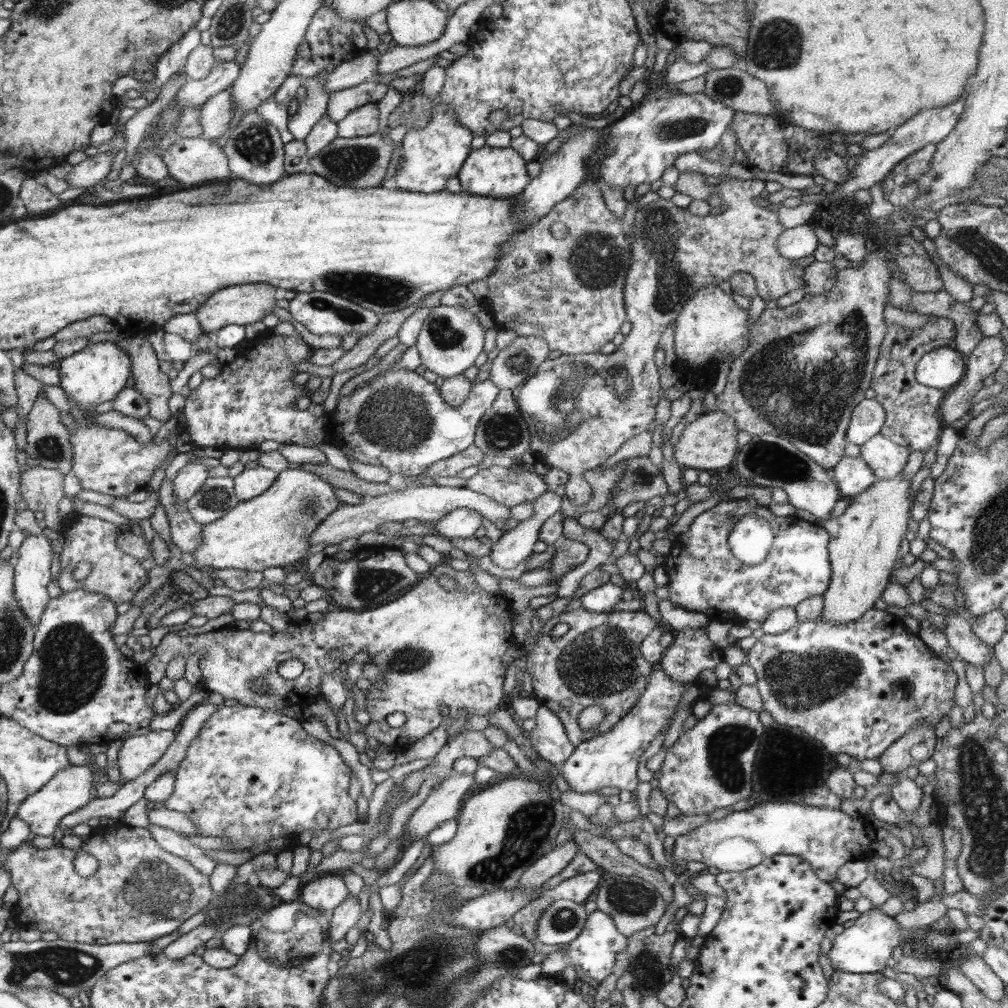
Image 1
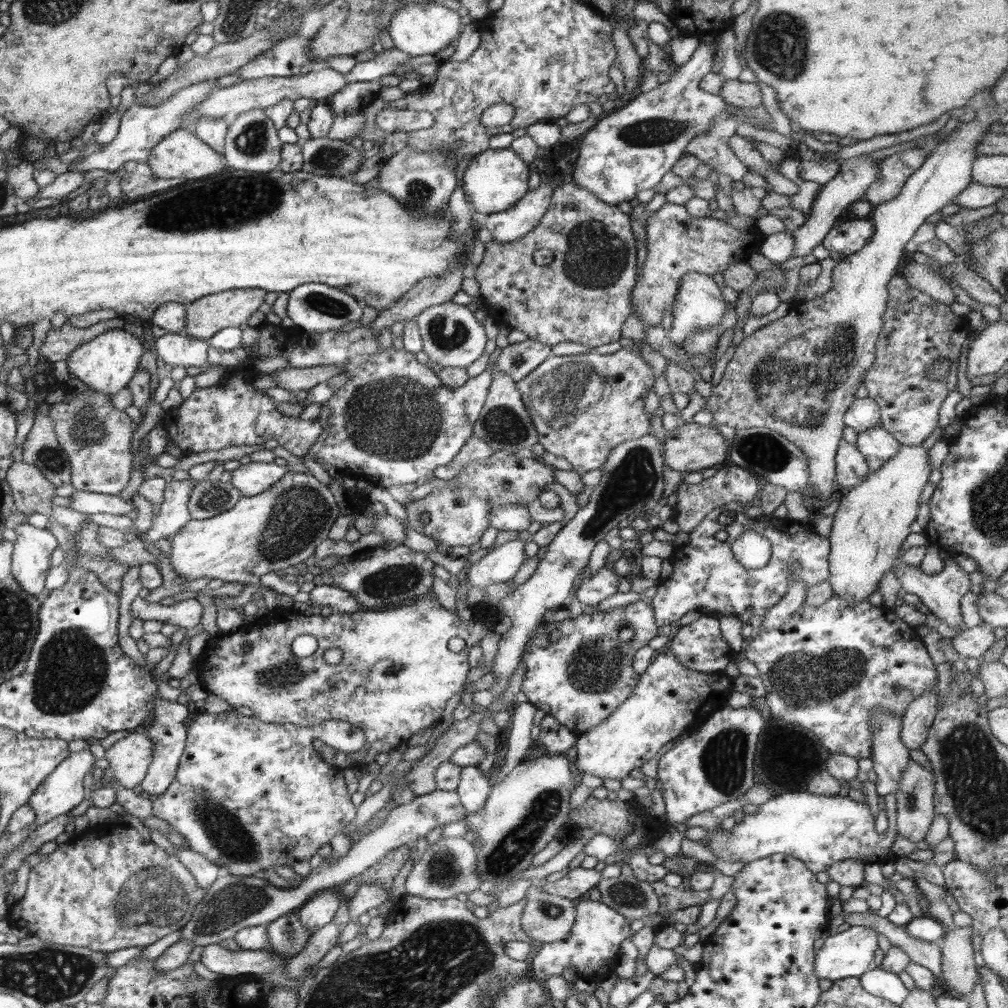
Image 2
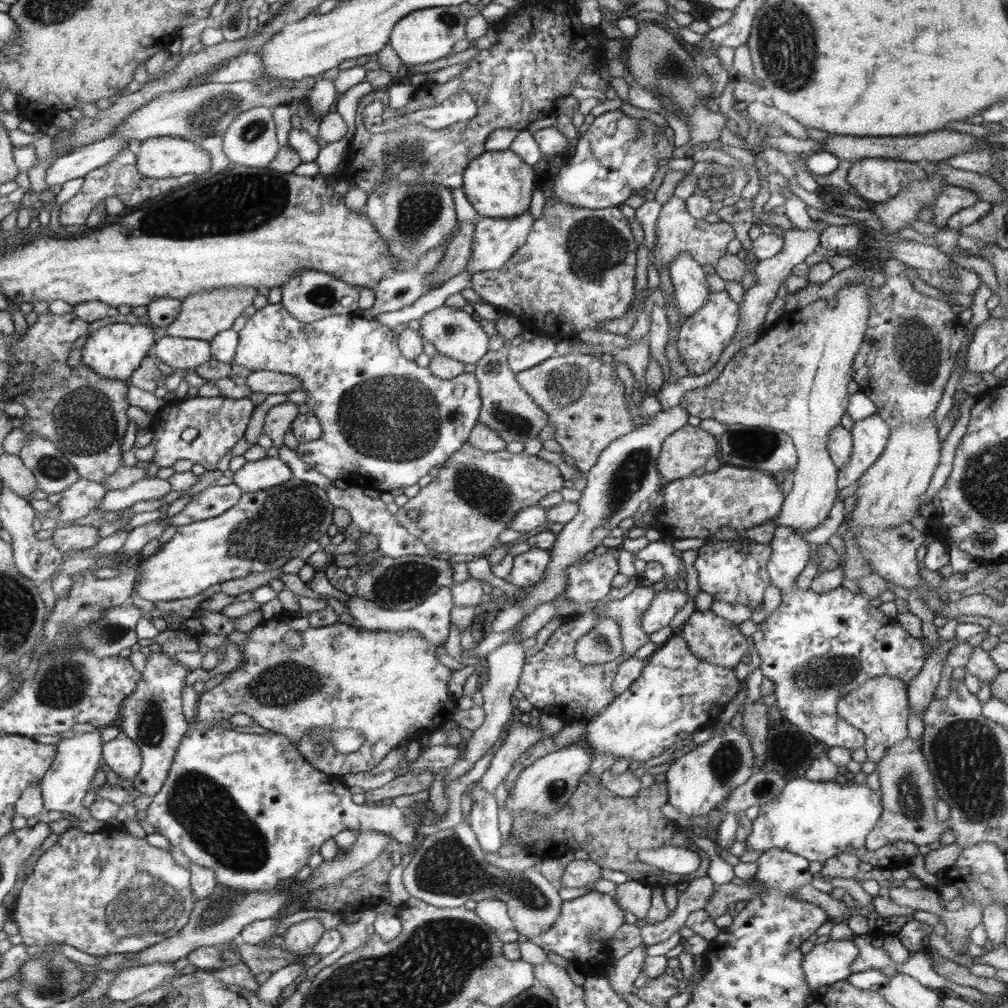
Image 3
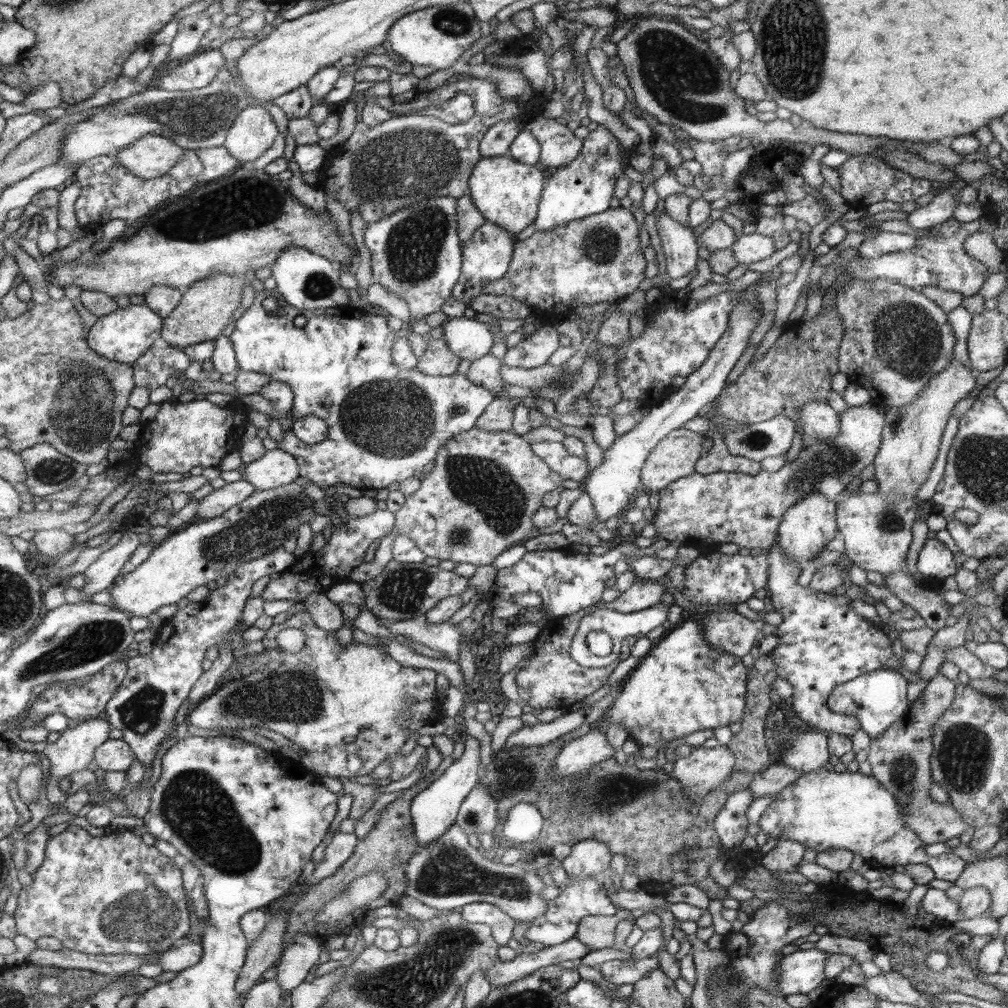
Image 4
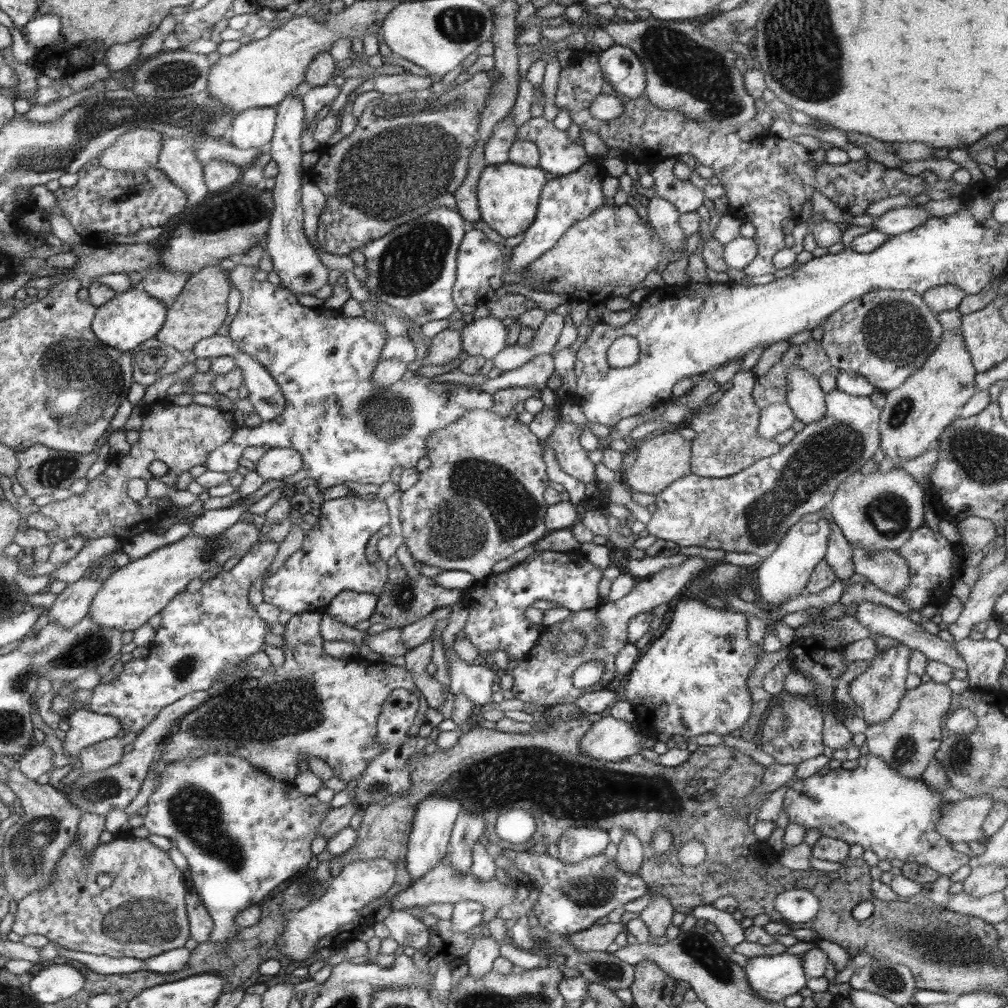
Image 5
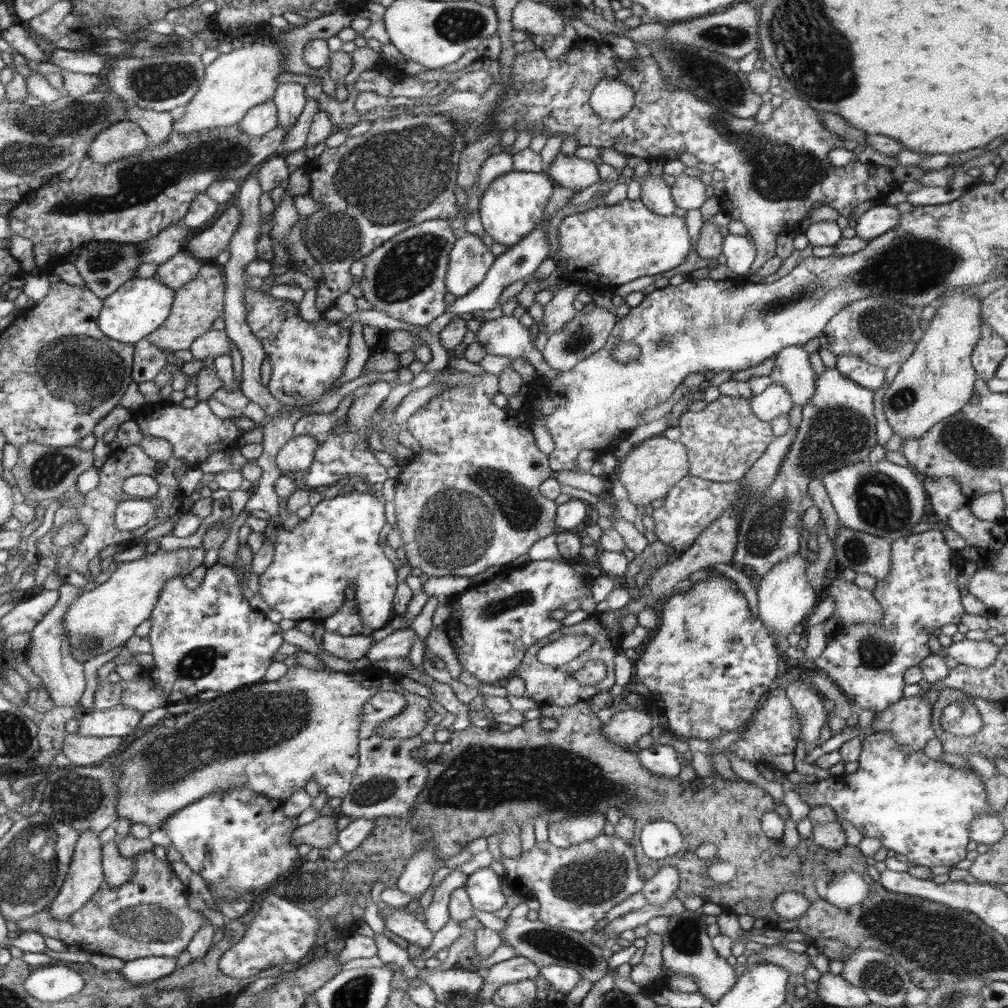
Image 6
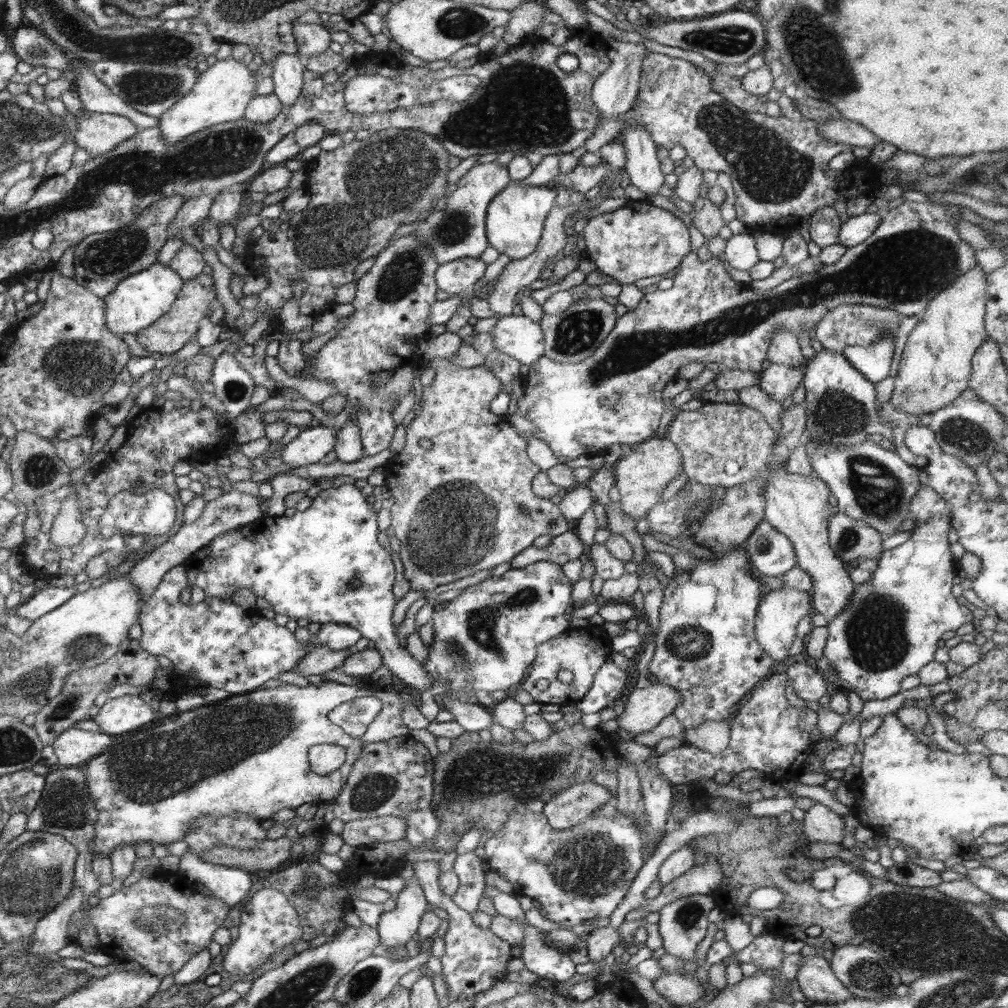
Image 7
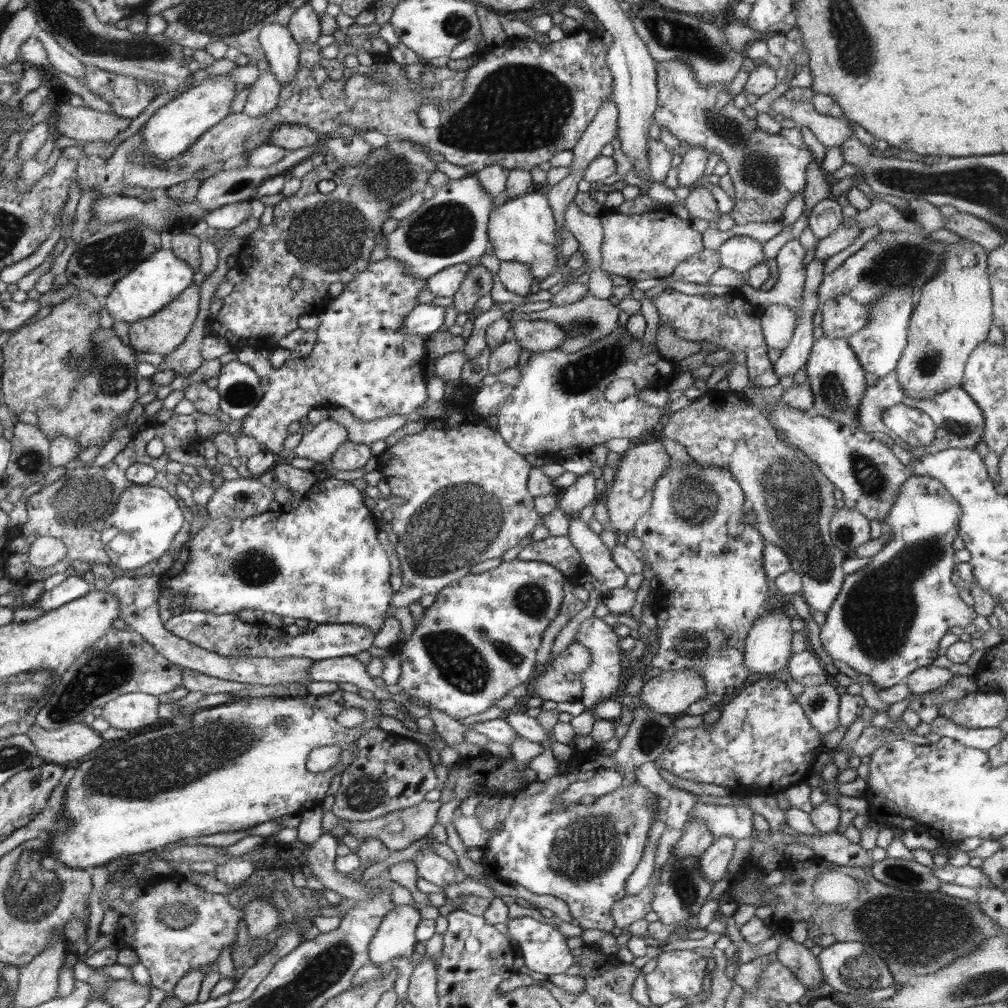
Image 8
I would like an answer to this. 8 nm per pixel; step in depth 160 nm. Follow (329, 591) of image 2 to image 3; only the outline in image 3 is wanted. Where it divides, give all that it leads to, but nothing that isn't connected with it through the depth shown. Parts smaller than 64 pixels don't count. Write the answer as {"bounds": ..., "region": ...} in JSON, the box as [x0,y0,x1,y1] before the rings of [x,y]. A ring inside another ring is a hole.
{"bounds":[345,586,453,643],"region":[[[451,586],[438,588],[432,596],[427,596],[410,610],[398,610],[397,608],[384,608],[374,601],[364,597],[353,596],[345,602],[349,614],[355,623],[364,629],[384,630],[384,632],[418,632],[420,636],[433,643],[446,642],[449,636],[453,596]]]}

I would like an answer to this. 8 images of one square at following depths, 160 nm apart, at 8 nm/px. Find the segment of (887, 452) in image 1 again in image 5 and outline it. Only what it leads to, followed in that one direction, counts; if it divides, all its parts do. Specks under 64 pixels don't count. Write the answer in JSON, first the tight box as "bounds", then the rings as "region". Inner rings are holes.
{"bounds":[647,390,881,560],"region":[[[831,390],[825,395],[826,414],[818,422],[810,422],[795,434],[787,445],[772,456],[757,460],[748,468],[726,478],[706,478],[690,473],[670,484],[655,496],[656,512],[647,524],[650,535],[656,539],[670,540],[679,547],[698,546],[723,550],[726,553],[754,553],[762,560],[781,544],[790,528],[806,514],[822,511],[834,497],[840,483],[872,459],[880,449],[879,418],[881,410],[868,396],[850,396],[841,390]]]}

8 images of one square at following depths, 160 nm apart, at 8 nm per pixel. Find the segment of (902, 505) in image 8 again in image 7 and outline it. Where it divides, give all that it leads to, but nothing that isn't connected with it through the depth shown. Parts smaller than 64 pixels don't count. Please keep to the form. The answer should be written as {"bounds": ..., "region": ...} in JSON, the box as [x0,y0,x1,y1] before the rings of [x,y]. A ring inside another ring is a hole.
{"bounds":[823,485,974,701],"region":[[[921,485],[916,495],[912,497],[910,501],[910,517],[916,522],[913,531],[911,531],[911,536],[908,541],[904,542],[903,545],[897,548],[892,548],[891,550],[886,550],[882,552],[880,559],[878,559],[878,568],[874,572],[872,579],[867,583],[860,585],[856,584],[853,595],[849,600],[848,606],[841,612],[838,617],[832,619],[828,622],[826,628],[828,628],[828,641],[823,650],[823,655],[828,658],[830,664],[834,666],[838,678],[841,680],[841,689],[845,692],[856,692],[858,696],[863,701],[868,700],[886,700],[891,696],[896,696],[901,691],[900,682],[906,678],[906,676],[912,676],[912,674],[917,674],[917,672],[930,661],[934,661],[934,652],[938,648],[938,641],[951,635],[953,632],[957,631],[962,625],[973,623],[974,616],[973,612],[965,606],[963,600],[959,600],[952,593],[952,586],[954,582],[957,581],[957,572],[955,571],[957,561],[950,551],[951,544],[948,541],[948,534],[952,528],[952,507],[948,501],[942,499],[934,489],[930,486]]]}

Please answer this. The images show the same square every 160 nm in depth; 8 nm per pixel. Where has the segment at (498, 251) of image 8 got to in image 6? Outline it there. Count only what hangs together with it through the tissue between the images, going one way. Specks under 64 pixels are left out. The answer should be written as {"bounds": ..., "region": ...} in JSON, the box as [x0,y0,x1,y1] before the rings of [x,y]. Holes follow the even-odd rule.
{"bounds":[479,171,556,247],"region":[[[512,171],[490,182],[481,194],[479,215],[485,232],[494,242],[508,247],[519,243],[536,225],[538,225],[549,203],[556,183],[544,172]]]}

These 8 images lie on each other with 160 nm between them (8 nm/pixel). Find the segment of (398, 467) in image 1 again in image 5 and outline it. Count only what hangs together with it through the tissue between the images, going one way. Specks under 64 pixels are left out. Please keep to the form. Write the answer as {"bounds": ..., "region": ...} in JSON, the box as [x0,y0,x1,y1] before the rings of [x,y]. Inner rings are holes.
{"bounds":[205,262,494,510],"region":[[[236,262],[236,267],[230,271],[230,276],[233,279],[233,284],[242,296],[240,310],[231,320],[229,324],[229,337],[236,343],[236,346],[248,356],[251,356],[254,360],[262,363],[262,366],[270,372],[270,374],[276,380],[278,386],[282,389],[283,395],[286,399],[285,411],[280,414],[277,420],[271,420],[270,422],[262,422],[259,426],[248,427],[243,425],[237,427],[233,432],[232,438],[228,443],[218,447],[216,451],[212,452],[208,462],[205,464],[208,470],[214,472],[234,472],[238,468],[238,459],[243,456],[244,450],[248,447],[261,447],[264,444],[268,444],[271,447],[278,448],[293,448],[296,452],[300,452],[303,456],[304,466],[296,475],[286,477],[284,481],[285,486],[275,488],[268,495],[268,510],[279,501],[283,494],[289,489],[299,487],[300,482],[306,478],[312,478],[318,483],[318,489],[323,492],[330,486],[336,486],[336,484],[344,484],[344,482],[360,482],[360,484],[384,484],[390,480],[390,472],[394,466],[401,466],[401,468],[414,468],[416,462],[420,458],[427,456],[424,446],[426,446],[426,436],[432,432],[432,430],[438,430],[439,428],[449,427],[456,419],[461,419],[465,412],[474,410],[476,408],[488,410],[492,408],[494,404],[493,395],[489,395],[488,392],[477,389],[476,387],[467,387],[466,385],[447,385],[445,382],[433,383],[430,379],[424,375],[414,375],[409,380],[400,379],[397,383],[394,383],[387,390],[380,390],[375,387],[373,382],[373,372],[377,368],[379,360],[381,360],[382,349],[384,348],[385,342],[389,339],[388,331],[384,324],[377,322],[374,318],[369,315],[362,315],[356,317],[345,317],[341,314],[339,309],[326,309],[324,306],[318,308],[308,307],[298,303],[296,296],[289,292],[286,288],[279,287],[278,284],[271,284],[270,280],[266,279],[264,275],[259,280],[255,280],[254,273],[260,270],[258,266],[246,266]]]}

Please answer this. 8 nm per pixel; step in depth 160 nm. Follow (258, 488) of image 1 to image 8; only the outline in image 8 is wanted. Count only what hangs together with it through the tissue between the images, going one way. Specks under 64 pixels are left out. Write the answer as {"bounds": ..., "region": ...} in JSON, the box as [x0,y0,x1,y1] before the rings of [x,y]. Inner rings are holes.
{"bounds":[291,418,348,469],"region":[[[329,418],[314,425],[313,429],[303,434],[303,437],[291,456],[308,458],[316,463],[323,463],[330,469],[331,459],[337,448],[348,440],[346,429],[338,422]]]}

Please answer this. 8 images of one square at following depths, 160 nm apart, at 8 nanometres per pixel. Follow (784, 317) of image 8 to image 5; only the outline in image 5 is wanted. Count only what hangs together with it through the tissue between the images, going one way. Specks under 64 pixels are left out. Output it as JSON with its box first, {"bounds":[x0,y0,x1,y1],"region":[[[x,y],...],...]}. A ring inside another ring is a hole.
{"bounds":[786,364,826,424],"region":[[[791,364],[787,372],[788,386],[786,402],[791,407],[795,418],[805,424],[818,422],[826,414],[825,392],[808,370]]]}

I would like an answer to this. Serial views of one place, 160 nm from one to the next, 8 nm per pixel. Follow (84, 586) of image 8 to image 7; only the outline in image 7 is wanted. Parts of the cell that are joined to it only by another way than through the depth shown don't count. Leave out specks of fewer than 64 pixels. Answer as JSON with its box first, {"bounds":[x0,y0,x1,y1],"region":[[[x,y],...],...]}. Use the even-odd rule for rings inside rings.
{"bounds":[12,584,76,623],"region":[[[49,584],[47,587],[38,590],[33,597],[22,601],[12,612],[20,618],[25,618],[34,623],[41,619],[41,616],[53,612],[64,603],[68,603],[76,594],[73,586],[53,587]]]}

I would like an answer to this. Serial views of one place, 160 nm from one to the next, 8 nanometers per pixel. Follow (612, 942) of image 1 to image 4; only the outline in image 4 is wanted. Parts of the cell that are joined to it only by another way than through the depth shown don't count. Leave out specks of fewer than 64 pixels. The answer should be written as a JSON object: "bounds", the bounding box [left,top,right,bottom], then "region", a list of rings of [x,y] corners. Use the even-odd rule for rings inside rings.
{"bounds":[525,876,617,947],"region":[[[569,876],[572,882],[569,885],[557,884],[560,894],[548,901],[545,914],[533,920],[526,930],[525,937],[534,947],[548,947],[562,944],[576,936],[579,922],[585,916],[612,916],[617,912],[617,906],[606,895],[606,889],[599,876]]]}

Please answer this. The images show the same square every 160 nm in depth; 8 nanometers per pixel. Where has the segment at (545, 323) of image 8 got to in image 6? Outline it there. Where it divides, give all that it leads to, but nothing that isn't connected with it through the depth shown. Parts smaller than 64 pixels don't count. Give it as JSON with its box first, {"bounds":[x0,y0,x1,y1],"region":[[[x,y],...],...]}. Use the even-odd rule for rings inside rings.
{"bounds":[476,314,559,378],"region":[[[498,314],[496,319],[484,321],[476,334],[487,354],[508,357],[510,360],[524,357],[539,376],[555,378],[559,371],[544,360],[543,353],[532,342],[529,330],[530,327],[524,327],[516,317]]]}

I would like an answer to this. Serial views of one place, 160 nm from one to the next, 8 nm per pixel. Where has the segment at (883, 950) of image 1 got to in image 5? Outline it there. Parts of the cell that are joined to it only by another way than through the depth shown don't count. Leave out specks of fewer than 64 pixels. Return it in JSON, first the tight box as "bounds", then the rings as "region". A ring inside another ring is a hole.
{"bounds":[743,952,809,1002],"region":[[[785,952],[749,959],[743,970],[752,992],[766,1002],[781,1002],[807,988],[809,978],[800,958],[800,955]]]}

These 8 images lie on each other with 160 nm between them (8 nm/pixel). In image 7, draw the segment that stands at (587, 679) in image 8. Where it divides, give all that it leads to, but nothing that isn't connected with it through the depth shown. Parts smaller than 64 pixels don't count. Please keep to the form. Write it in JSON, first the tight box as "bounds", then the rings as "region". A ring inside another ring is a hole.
{"bounds":[576,655,627,714],"region":[[[611,655],[606,656],[606,662],[595,674],[592,686],[587,690],[586,696],[576,704],[583,714],[601,712],[621,696],[626,686],[627,673],[616,667]]]}

